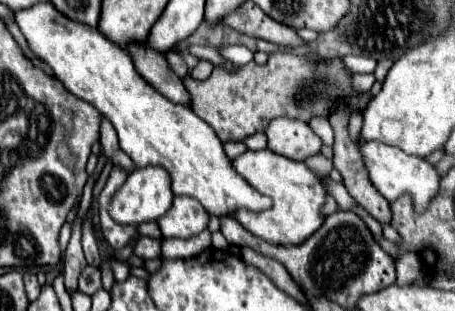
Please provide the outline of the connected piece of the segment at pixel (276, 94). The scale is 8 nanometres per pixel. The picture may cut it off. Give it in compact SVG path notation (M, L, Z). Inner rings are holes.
M272 52L264 66L250 62L234 74L214 68L206 80L192 80L186 76L184 86L190 94L190 108L214 128L222 142L264 132L270 120L280 116L302 122L310 122L316 116L328 118L332 106L340 102L340 96L344 96L352 110L352 98L358 96L352 86L352 72L342 58L310 62L306 56L296 56L292 52Z

